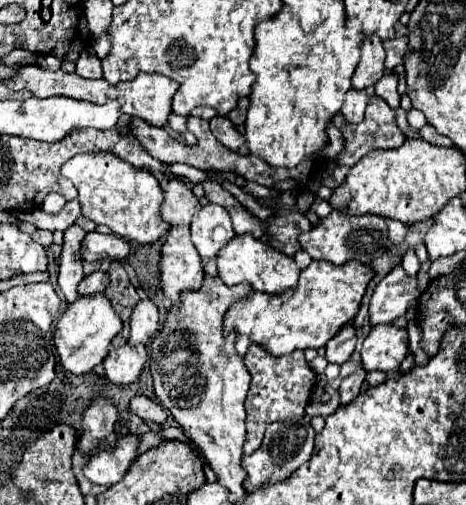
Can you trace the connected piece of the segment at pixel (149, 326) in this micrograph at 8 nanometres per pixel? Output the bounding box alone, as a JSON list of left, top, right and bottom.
[130,298,158,346]

